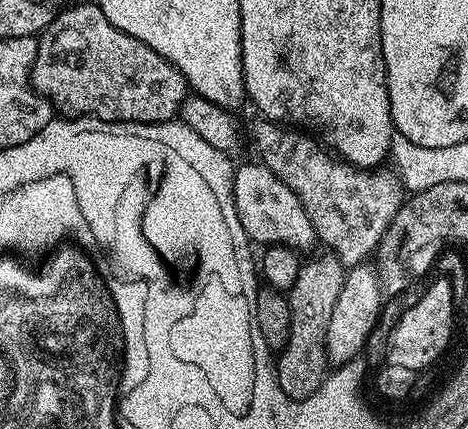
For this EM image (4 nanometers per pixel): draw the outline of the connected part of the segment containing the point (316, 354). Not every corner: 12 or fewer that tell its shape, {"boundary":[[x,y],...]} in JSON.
{"boundary":[[311,255],[290,287],[288,342],[276,356],[289,399],[328,373],[328,321],[347,269]]}

